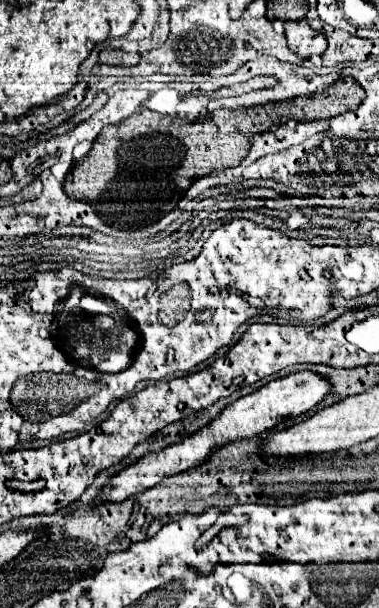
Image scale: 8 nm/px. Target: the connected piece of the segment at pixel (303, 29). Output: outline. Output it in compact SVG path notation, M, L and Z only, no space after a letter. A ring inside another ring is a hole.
M286 20L284 22L286 28L286 40L290 50L300 56L300 58L310 58L314 54L324 54L326 50L326 40L324 36L320 36L320 32L316 32L312 26L308 26L306 22L292 22Z

